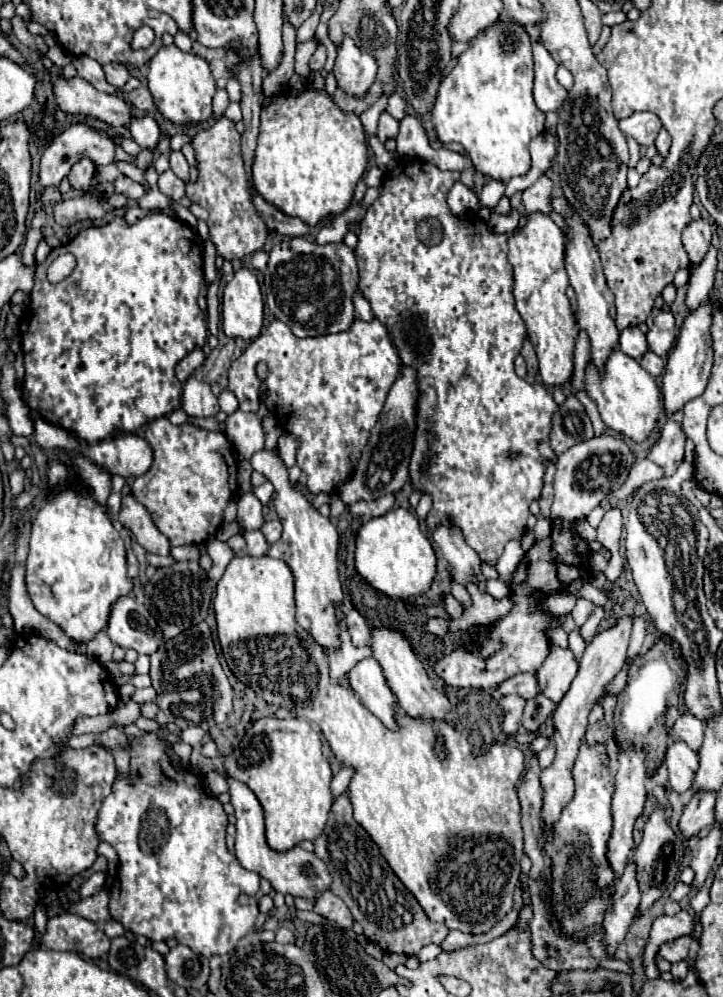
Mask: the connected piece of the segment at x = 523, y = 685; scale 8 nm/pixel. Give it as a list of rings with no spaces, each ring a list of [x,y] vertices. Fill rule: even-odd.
[[[519,673],[519,675],[503,681],[503,683],[493,691],[493,697],[499,699],[499,697],[509,695],[509,693],[517,693],[517,695],[521,695],[523,699],[533,699],[535,695],[539,695],[537,677],[535,677],[533,673]]]

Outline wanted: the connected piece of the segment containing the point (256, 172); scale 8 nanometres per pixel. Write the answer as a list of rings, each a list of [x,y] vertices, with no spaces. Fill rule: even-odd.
[[[307,89],[299,97],[291,97],[283,91],[261,111],[253,163],[253,185],[267,203],[275,205],[289,217],[297,217],[307,225],[317,225],[323,221],[323,217],[345,213],[345,209],[349,209],[353,203],[353,191],[367,167],[367,161],[369,145],[359,117],[353,113],[343,113],[325,91],[315,93]]]

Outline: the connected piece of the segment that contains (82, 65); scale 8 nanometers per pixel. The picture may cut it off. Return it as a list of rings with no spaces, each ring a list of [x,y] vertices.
[[[73,57],[73,65],[77,69],[77,75],[83,77],[85,81],[89,81],[91,85],[95,85],[95,89],[99,89],[103,93],[117,95],[117,89],[113,85],[109,85],[102,65],[99,65],[95,59],[89,59],[89,57]]]

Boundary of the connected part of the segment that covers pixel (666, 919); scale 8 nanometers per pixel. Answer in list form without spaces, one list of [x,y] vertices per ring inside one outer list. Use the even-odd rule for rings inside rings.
[[[679,911],[675,915],[661,915],[655,919],[651,933],[649,933],[649,945],[645,949],[645,959],[643,959],[647,979],[655,979],[661,975],[657,965],[653,963],[653,957],[659,945],[673,941],[677,937],[683,937],[683,935],[691,935],[691,933],[693,933],[693,917],[687,911]]]

